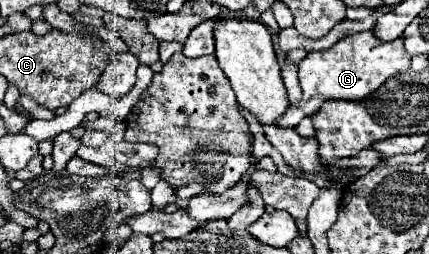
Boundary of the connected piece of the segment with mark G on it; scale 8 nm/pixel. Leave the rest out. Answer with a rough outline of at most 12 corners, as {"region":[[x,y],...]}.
{"region":[[373,32],[299,62],[297,126],[327,100],[361,102],[409,70],[403,38]]}

